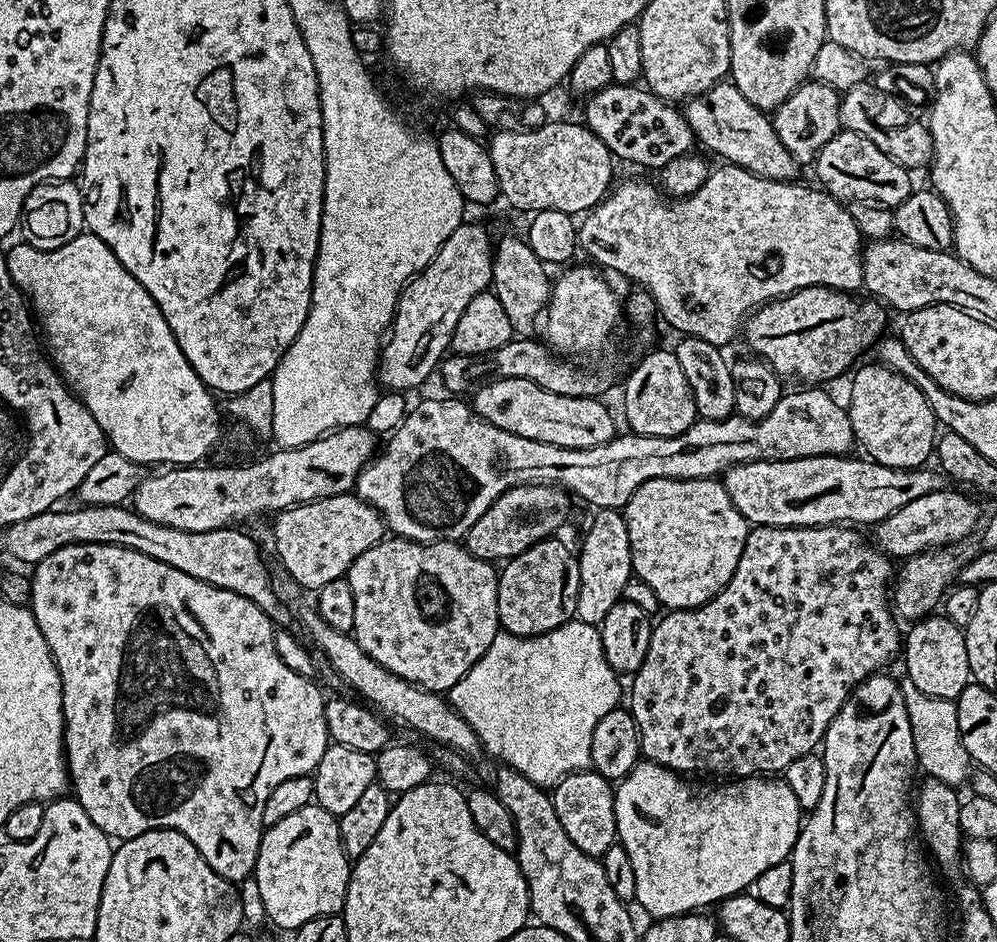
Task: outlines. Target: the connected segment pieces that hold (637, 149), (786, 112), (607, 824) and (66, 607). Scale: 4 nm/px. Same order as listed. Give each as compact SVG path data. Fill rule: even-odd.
M612 83L602 90L587 97L584 104L583 121L592 133L597 134L598 138L605 142L607 148L612 152L615 159L620 159L642 166L659 170L671 159L681 156L682 153L693 149L696 139L690 130L689 123L686 122L683 113L669 101L664 101L660 96L654 95L645 87L633 84Z
M807 79L803 84L792 91L790 98L782 102L771 113L770 119L782 146L790 150L790 154L796 159L797 165L811 165L822 146L830 142L837 132L841 131L840 102L842 96L837 89L820 80Z
M595 770L571 772L569 776L557 782L550 795L554 802L554 811L558 813L558 822L562 822L562 830L566 830L570 842L574 842L578 850L603 858L606 850L610 850L610 846L617 843L614 814L616 793L613 785L602 774Z
M62 546L62 550L54 550L54 554L42 558L42 562L31 569L30 582L30 611L46 638L48 649L52 651L62 682L64 755L68 762L70 788L82 810L90 814L90 822L120 842L155 828L173 828L194 842L198 854L202 854L202 858L206 858L209 866L222 878L239 882L253 875L260 839L264 836L262 809L266 807L266 798L270 798L274 786L286 782L286 778L315 773L330 743L324 713L325 693L320 693L312 680L294 674L294 670L289 670L286 662L278 658L278 650L274 650L277 633L274 621L254 602L230 590L198 582L198 578L190 578L190 574L182 574L182 570L174 570L174 566L158 562L158 558L146 558L146 554L138 554L138 550L126 550L122 546Z

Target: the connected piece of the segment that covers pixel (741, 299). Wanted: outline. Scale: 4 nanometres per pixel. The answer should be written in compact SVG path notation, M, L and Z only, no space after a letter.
M725 163L720 167L724 168L713 167L709 171L706 182L702 182L702 186L698 186L695 194L679 198L666 198L665 193L653 181L653 185L648 180L624 180L621 184L619 181L608 195L579 221L579 247L586 255L593 256L597 260L595 263L601 269L609 268L610 271L617 272L618 275L625 276L628 280L633 280L636 283L633 285L647 290L652 295L652 301L656 304L659 319L663 323L665 320L674 331L680 332L676 334L702 338L702 342L710 342L718 349L723 349L724 344L730 343L735 336L738 336L738 329L741 327L742 321L753 309L770 300L779 300L780 297L788 296L791 292L797 292L803 288L834 288L837 292L851 293L863 289L862 237L854 218L848 213L847 207L841 201L816 186L807 188L806 185L800 184L801 182L762 178L736 164Z

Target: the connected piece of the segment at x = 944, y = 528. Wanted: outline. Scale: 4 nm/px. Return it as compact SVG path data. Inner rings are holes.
M948 491L922 494L922 498L906 502L902 510L894 510L890 518L875 525L876 547L890 558L907 558L917 556L919 552L931 552L933 548L946 548L969 539L981 523L980 508L970 497L963 496L960 492Z

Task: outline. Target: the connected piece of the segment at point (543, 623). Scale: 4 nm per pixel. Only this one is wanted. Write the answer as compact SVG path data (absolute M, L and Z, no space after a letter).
M560 538L539 540L499 569L498 618L503 631L515 636L537 636L575 617L580 562L573 549L571 552L556 539Z

